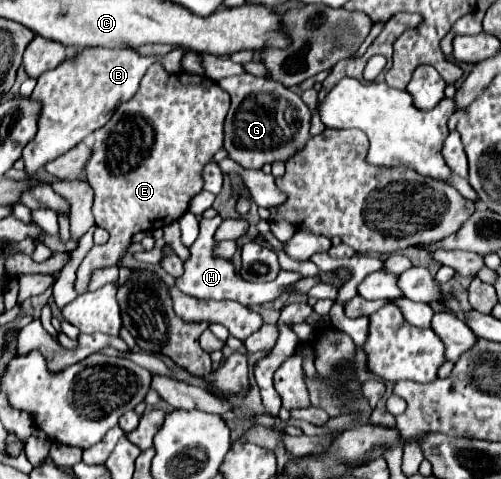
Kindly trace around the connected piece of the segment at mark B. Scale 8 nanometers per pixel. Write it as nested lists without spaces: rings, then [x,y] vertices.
[[[91,47],[43,73],[31,93],[31,99],[41,103],[41,113],[37,119],[37,133],[23,149],[25,173],[33,175],[41,171],[49,161],[67,153],[95,129],[103,127],[119,103],[131,99],[139,91],[139,83],[151,63],[155,63],[155,57],[143,57],[133,49]]]

